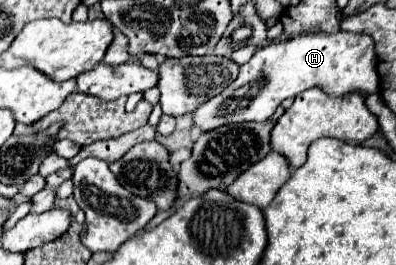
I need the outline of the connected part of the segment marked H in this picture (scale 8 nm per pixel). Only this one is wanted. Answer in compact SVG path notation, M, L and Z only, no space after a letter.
M345 31L335 35L301 33L291 41L265 45L241 67L239 77L227 89L191 113L193 127L199 127L201 133L207 133L229 123L267 121L283 99L295 97L311 87L319 87L329 97L339 97L355 89L377 93L379 75L373 39L369 39L369 35Z

